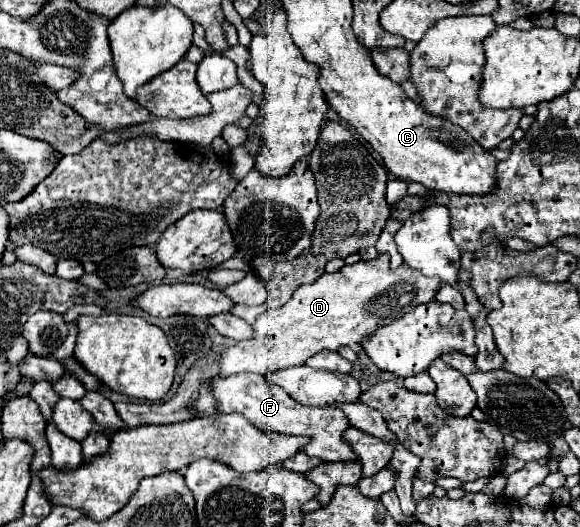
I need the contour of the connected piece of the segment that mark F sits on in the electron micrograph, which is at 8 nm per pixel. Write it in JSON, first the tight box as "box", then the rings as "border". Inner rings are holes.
{"box":[213,373,355,461],"border":[[[237,373],[233,377],[215,379],[213,393],[219,401],[219,413],[241,413],[253,425],[271,433],[287,433],[287,435],[307,435],[311,441],[303,447],[309,457],[319,457],[323,461],[345,461],[355,459],[349,449],[349,441],[343,439],[345,429],[349,429],[349,419],[341,413],[339,407],[305,407],[293,401],[281,387],[265,381],[263,375],[253,373]]]}

